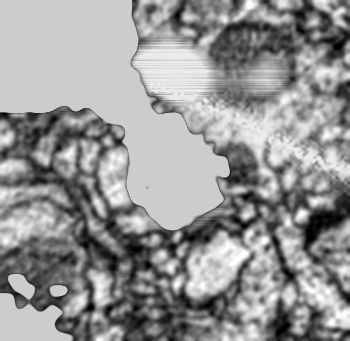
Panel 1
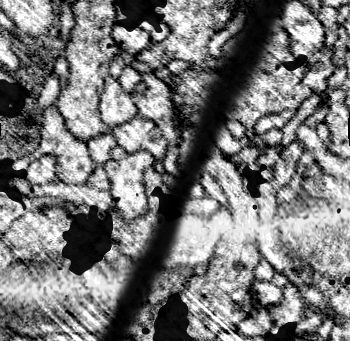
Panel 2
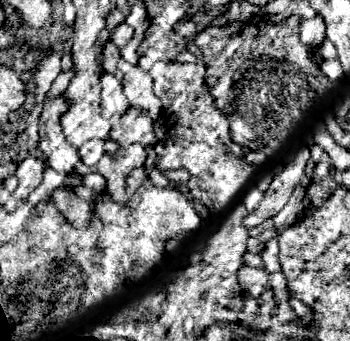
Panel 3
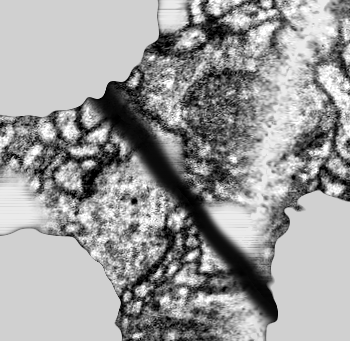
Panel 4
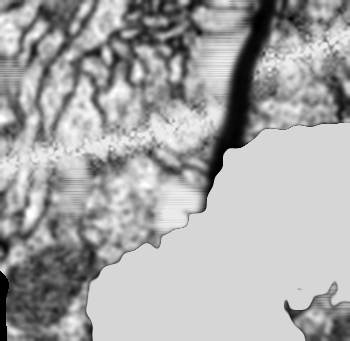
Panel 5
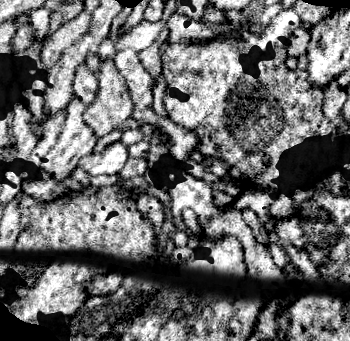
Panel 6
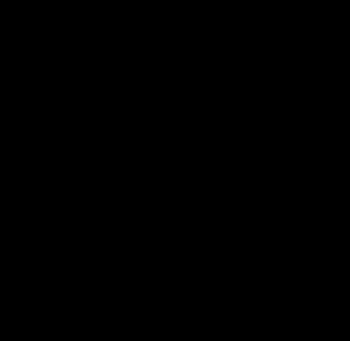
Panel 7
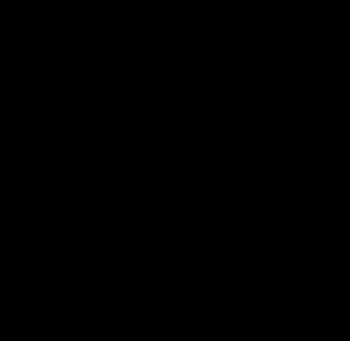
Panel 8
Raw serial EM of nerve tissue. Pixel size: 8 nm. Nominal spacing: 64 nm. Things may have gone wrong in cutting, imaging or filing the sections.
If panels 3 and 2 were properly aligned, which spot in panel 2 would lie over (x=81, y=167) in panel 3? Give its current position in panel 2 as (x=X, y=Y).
(x=86, y=168)

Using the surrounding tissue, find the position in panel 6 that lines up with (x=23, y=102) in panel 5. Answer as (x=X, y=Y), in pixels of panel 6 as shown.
(x=18, y=129)

